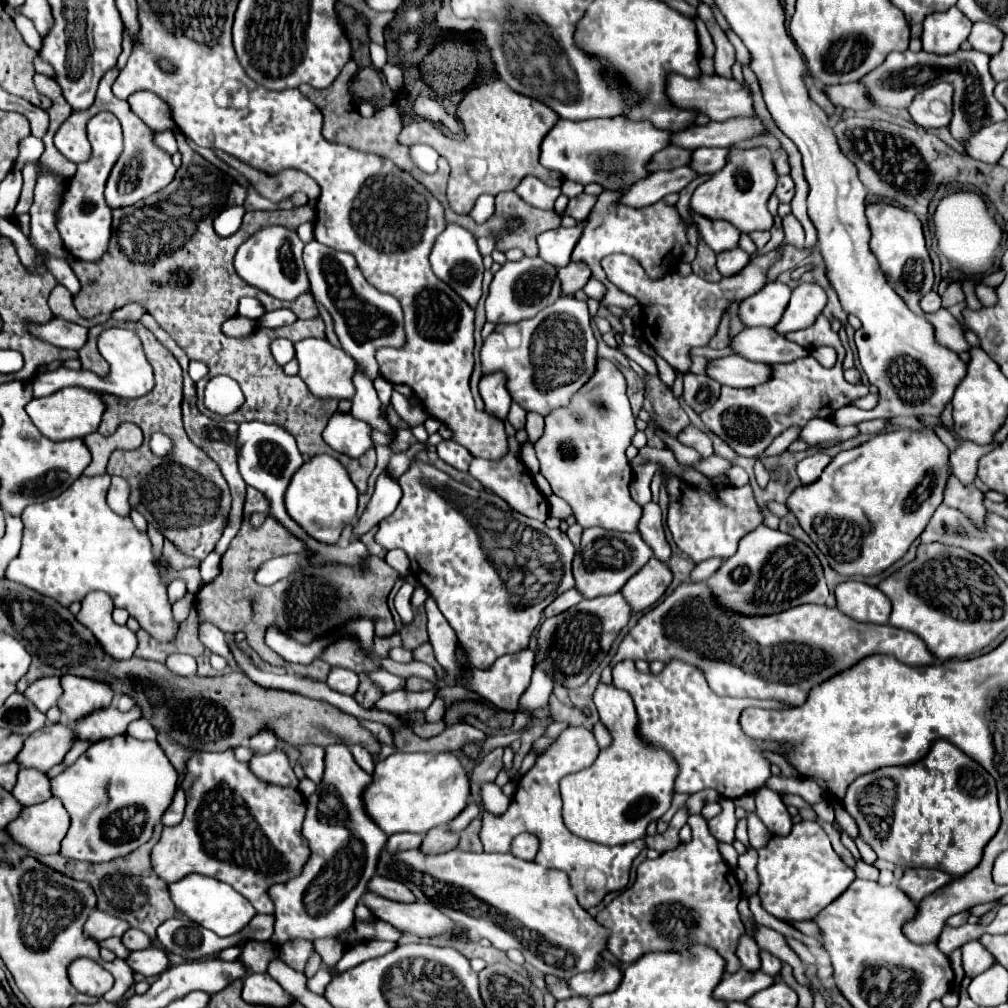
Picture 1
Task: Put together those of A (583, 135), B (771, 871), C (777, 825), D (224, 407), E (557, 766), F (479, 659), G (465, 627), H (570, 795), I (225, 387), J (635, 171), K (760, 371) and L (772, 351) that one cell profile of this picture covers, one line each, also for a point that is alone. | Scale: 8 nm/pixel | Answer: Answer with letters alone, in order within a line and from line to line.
A J
B
C
D I
E
F G
H
K
L

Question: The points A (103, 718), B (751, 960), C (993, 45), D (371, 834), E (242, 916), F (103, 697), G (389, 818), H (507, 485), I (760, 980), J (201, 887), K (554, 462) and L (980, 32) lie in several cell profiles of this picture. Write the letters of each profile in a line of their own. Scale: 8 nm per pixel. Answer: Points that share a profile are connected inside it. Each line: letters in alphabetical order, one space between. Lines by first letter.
A
B
C L
D
E J
F
G
H
I
K

